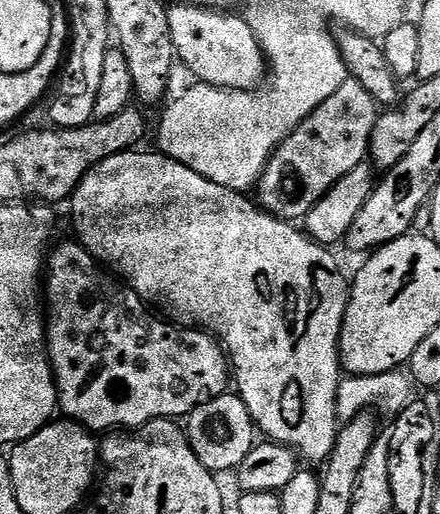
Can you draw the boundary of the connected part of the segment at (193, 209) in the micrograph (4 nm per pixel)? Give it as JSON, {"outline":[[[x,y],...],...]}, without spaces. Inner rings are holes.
{"outline":[[[131,150],[109,156],[104,158],[104,162],[88,170],[88,174],[84,174],[82,181],[74,189],[72,197],[74,228],[78,231],[77,243],[81,244],[95,260],[105,265],[111,273],[121,277],[140,299],[157,309],[163,317],[169,318],[183,328],[197,328],[213,334],[220,341],[228,357],[237,393],[248,406],[255,427],[261,433],[263,431],[267,435],[265,437],[273,443],[293,447],[305,461],[307,459],[310,462],[325,463],[335,446],[335,438],[338,436],[340,427],[338,390],[342,379],[342,367],[338,348],[344,314],[350,301],[348,276],[346,280],[345,274],[338,269],[337,258],[330,253],[333,251],[327,245],[311,240],[291,221],[281,220],[278,216],[267,212],[249,195],[233,192],[224,186],[216,186],[216,182],[208,182],[208,178],[196,174],[196,170],[188,170],[188,166],[176,162],[170,156],[163,156],[157,150],[142,151]]]}

